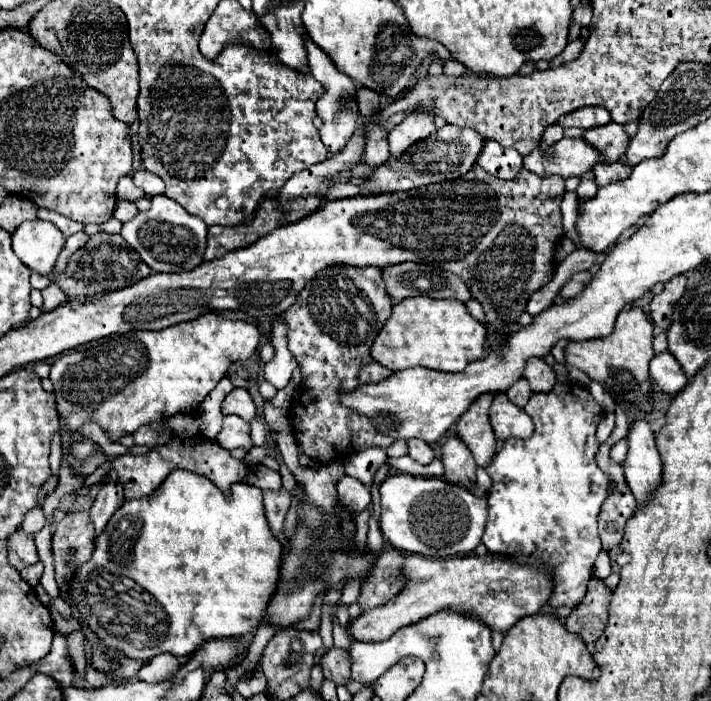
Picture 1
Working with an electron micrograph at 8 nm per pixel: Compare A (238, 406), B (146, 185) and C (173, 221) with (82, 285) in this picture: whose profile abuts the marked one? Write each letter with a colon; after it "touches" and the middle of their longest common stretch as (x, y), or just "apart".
A: apart
B: apart
C: touches (136, 251)

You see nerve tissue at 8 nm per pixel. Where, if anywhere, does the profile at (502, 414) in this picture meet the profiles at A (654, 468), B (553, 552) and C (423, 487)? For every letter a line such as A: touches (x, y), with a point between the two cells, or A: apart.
A: apart
B: touches (533, 424)
C: apart

